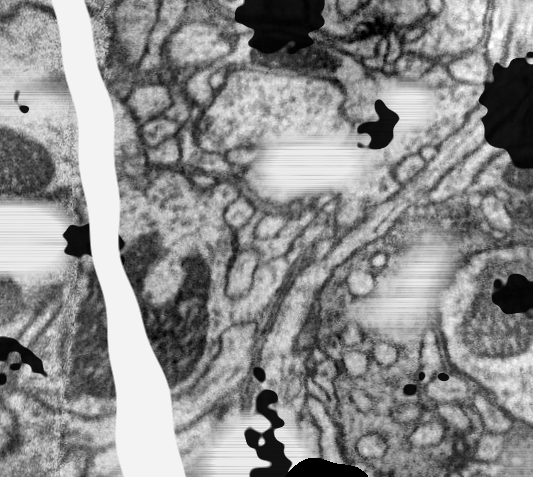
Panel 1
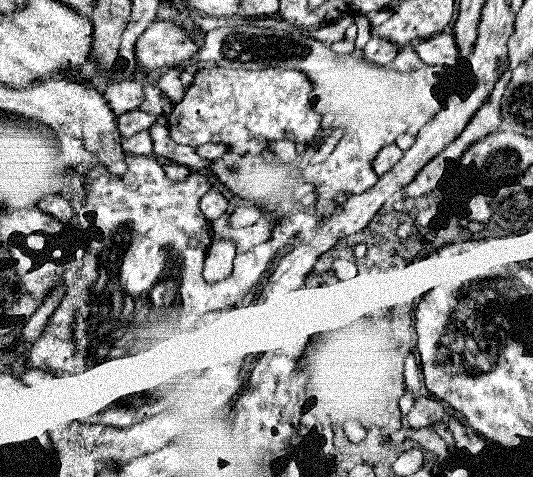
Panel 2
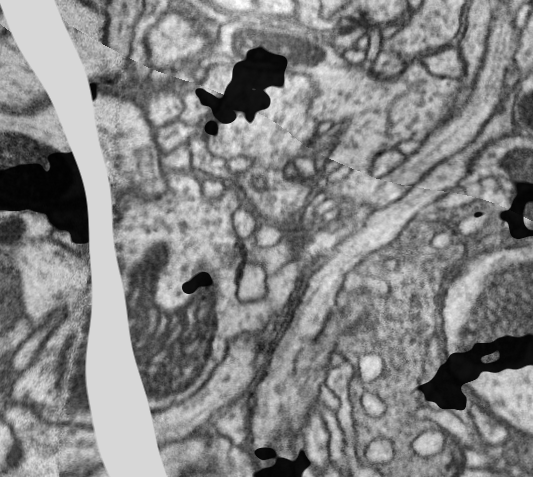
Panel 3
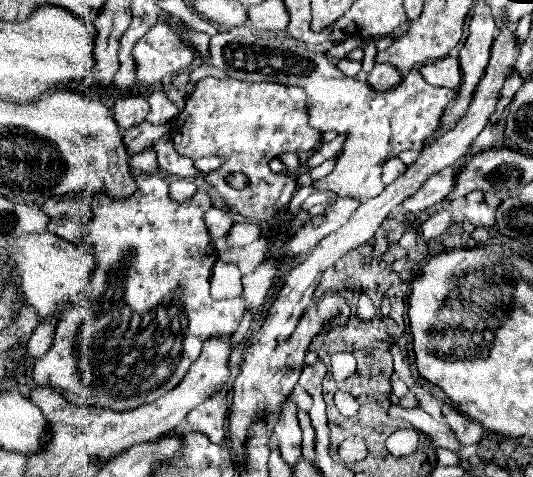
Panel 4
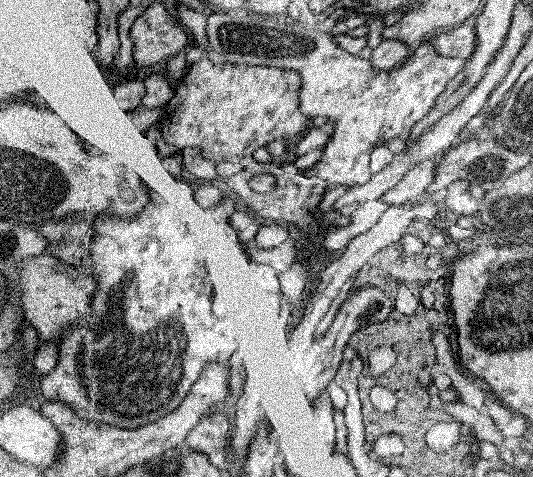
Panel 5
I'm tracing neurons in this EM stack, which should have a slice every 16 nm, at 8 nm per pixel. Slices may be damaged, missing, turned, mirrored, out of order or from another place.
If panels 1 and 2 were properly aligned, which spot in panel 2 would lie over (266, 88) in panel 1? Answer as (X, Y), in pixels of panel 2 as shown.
(235, 84)

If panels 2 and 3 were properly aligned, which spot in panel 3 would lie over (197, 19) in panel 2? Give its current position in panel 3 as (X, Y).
(209, 13)

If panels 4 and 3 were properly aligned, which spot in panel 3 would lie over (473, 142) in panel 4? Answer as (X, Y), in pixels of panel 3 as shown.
(482, 129)

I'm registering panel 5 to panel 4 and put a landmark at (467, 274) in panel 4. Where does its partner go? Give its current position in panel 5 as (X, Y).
(505, 269)

